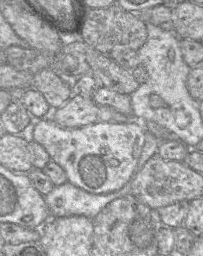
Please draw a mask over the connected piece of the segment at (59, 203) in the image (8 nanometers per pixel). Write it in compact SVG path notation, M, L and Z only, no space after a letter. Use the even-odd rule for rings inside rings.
M134 176L121 189L106 194L90 193L67 181L54 186L44 200L51 218L84 216L92 220L111 201L130 193Z

